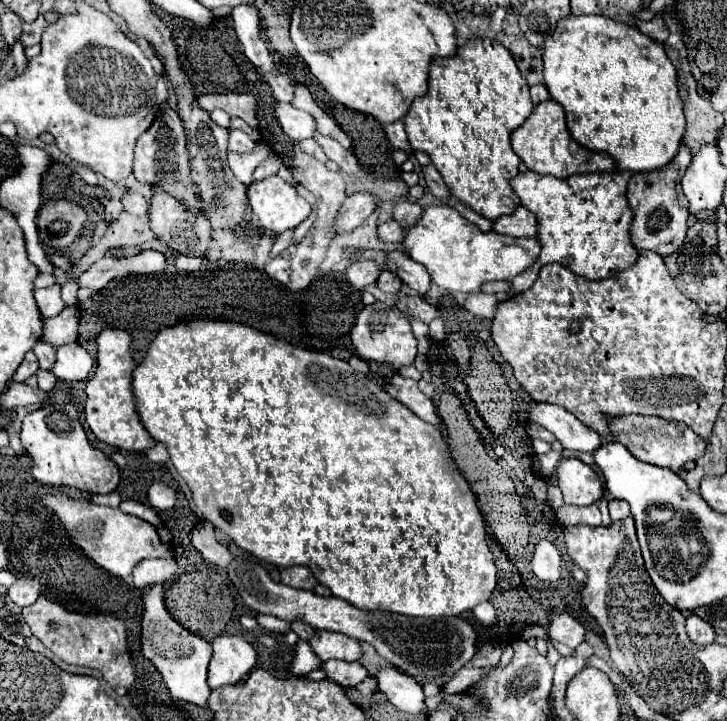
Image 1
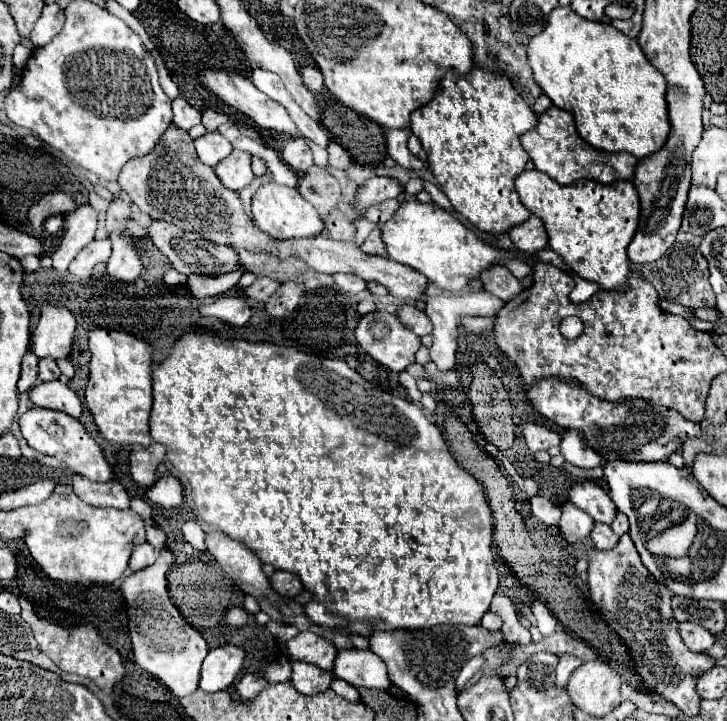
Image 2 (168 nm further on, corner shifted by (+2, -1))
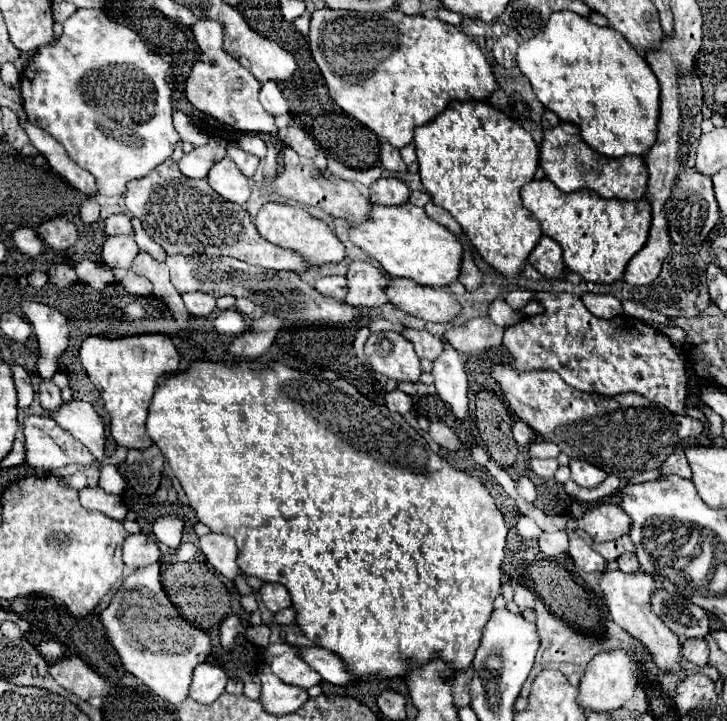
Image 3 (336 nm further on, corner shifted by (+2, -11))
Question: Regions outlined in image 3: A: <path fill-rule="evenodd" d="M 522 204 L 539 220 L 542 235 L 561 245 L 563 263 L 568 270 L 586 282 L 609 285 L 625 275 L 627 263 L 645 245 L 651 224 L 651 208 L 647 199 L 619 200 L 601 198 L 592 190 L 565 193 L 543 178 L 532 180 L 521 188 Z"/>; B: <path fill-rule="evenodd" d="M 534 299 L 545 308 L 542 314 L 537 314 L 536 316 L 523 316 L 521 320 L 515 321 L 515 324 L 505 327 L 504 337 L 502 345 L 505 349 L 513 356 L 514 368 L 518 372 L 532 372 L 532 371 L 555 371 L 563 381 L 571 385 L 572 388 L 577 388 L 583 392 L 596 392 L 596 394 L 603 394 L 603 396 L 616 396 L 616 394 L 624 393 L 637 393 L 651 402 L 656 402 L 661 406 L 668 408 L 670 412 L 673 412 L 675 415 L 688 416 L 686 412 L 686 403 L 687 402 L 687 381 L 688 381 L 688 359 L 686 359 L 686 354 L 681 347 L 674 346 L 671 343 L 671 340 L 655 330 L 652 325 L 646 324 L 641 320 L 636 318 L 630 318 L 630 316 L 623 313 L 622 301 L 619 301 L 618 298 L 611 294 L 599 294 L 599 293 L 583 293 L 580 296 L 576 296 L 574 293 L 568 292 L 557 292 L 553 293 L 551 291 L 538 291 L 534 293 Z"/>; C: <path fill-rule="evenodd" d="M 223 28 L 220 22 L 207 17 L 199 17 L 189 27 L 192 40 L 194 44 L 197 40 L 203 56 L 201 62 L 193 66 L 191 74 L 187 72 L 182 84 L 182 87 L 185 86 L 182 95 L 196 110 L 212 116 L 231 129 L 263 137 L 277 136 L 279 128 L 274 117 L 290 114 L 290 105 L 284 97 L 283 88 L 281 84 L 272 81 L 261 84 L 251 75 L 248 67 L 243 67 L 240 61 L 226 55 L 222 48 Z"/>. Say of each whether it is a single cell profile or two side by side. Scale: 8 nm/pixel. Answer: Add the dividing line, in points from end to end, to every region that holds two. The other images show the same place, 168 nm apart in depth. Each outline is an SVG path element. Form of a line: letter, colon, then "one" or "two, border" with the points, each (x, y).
A: one
B: two, border (580, 296), (582, 303), (592, 313), (601, 317), (610, 318), (624, 313)
C: two, border (262, 84), (258, 99), (262, 107), (273, 117)

